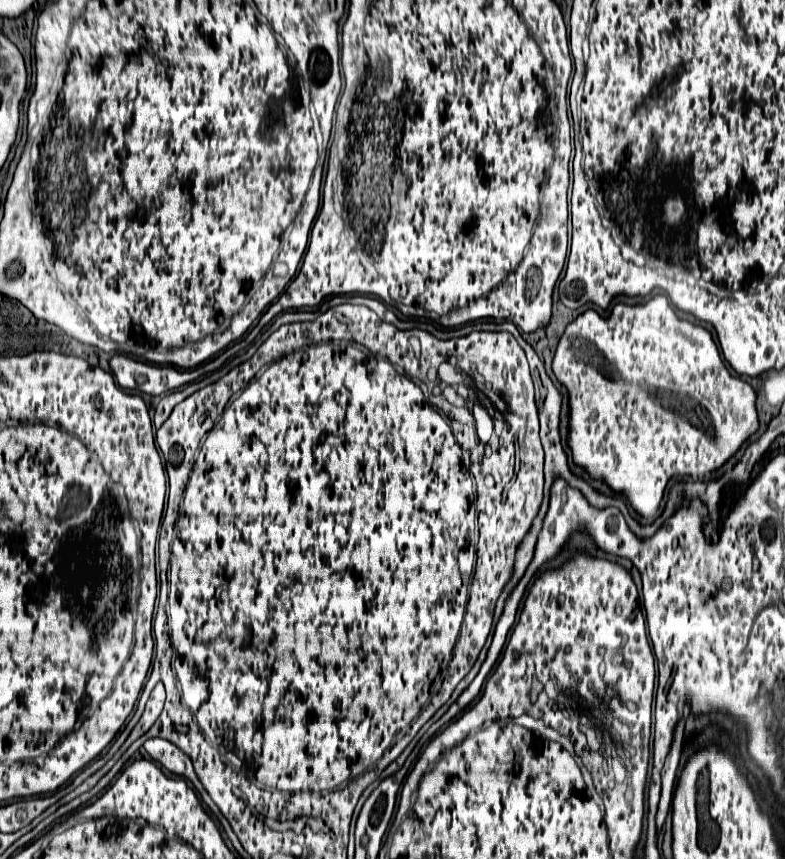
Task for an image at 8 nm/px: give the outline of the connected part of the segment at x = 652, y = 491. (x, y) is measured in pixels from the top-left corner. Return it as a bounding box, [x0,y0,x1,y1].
[553,295,759,517]

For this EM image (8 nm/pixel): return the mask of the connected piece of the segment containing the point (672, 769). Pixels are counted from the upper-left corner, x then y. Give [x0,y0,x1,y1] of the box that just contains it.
[657,723,683,829]

